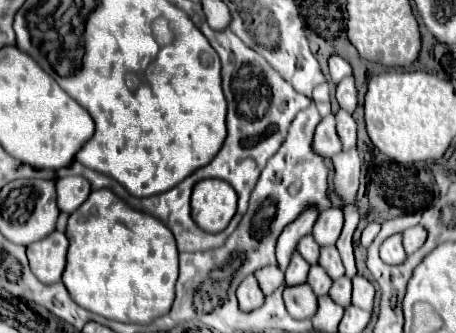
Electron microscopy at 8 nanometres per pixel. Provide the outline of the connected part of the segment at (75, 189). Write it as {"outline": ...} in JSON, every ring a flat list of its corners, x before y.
{"outline":[[66,176,58,180,56,190,58,190,58,208,66,214,72,214,76,208,80,208,92,192,90,182,82,176]]}

